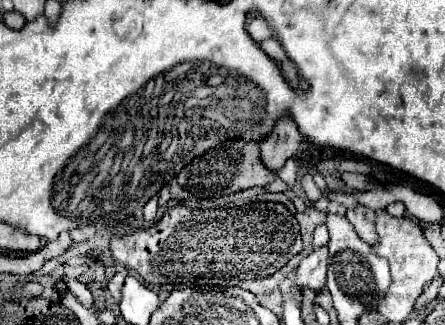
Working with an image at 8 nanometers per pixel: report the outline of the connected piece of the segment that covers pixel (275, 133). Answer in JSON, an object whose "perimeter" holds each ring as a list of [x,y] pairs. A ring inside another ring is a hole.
{"perimeter":[[[282,114],[276,120],[274,130],[260,144],[264,164],[268,168],[272,168],[274,172],[278,172],[284,166],[284,162],[296,154],[300,142],[302,142],[302,134],[300,134],[296,122],[290,116]]]}

